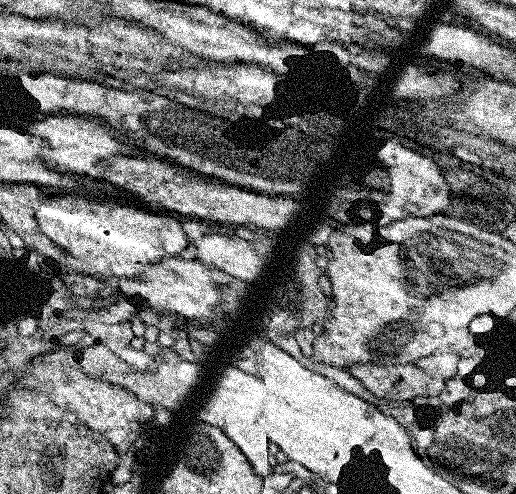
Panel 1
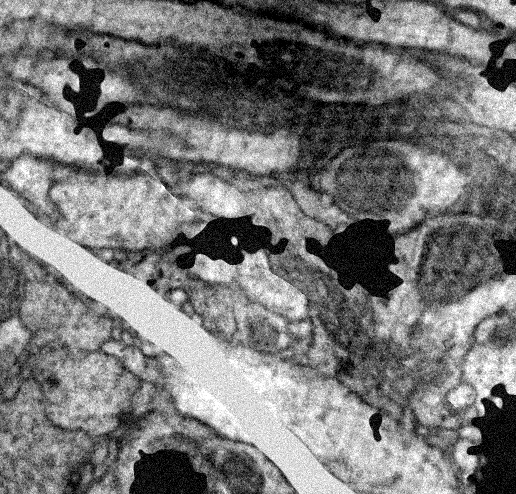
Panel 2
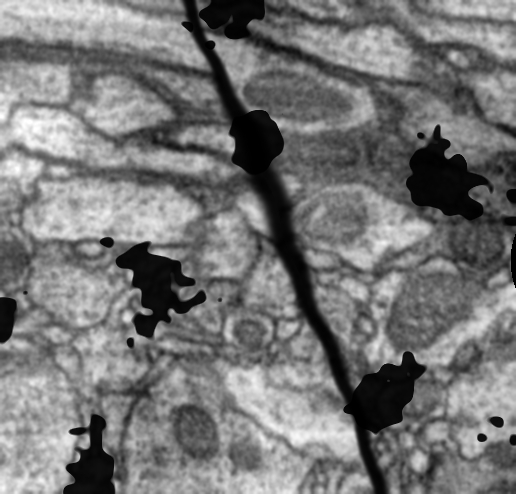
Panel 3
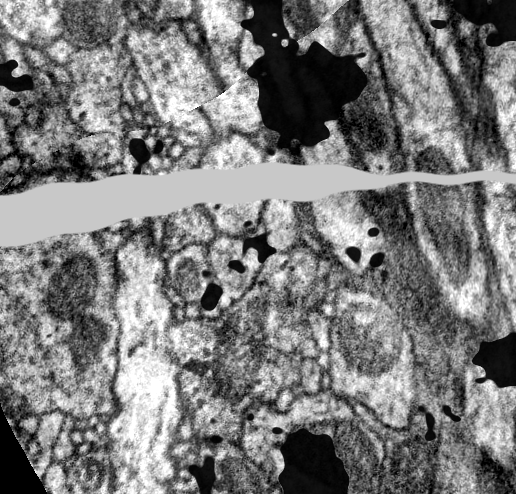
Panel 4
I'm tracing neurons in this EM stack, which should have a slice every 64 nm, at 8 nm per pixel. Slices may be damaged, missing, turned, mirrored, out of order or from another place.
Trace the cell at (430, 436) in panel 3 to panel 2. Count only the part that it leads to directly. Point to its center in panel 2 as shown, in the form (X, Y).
(464, 397)

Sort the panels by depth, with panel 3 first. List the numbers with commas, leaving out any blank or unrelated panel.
3, 4, 2, 1

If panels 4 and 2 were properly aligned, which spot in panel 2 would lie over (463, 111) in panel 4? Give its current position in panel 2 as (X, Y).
(244, 1)

